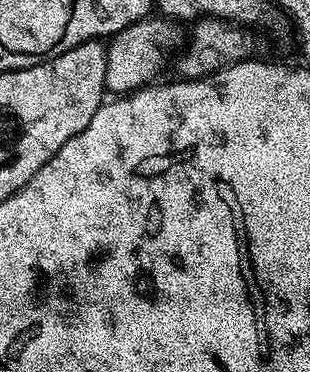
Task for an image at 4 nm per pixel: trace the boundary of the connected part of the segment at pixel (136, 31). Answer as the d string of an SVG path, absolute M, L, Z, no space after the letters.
M144 18L130 24L125 30L115 33L107 44L107 69L105 70L106 91L111 94L126 94L136 88L146 88L156 79L163 68L163 63L172 55L171 47L178 45L179 32L170 19Z

